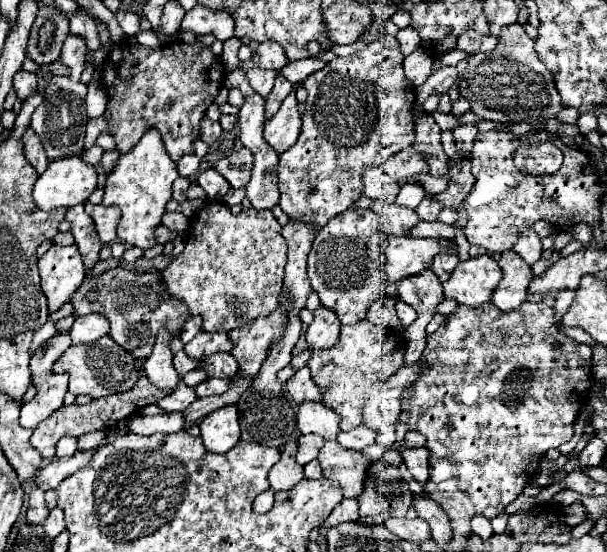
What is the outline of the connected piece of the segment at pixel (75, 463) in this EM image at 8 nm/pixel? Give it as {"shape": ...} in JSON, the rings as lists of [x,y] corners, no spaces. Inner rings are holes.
{"shape":[[[76,451],[72,457],[64,457],[64,459],[56,459],[52,463],[48,463],[44,469],[40,469],[34,477],[34,483],[38,489],[42,491],[50,491],[56,489],[58,483],[62,483],[66,477],[70,477],[72,473],[76,473],[80,467],[84,467],[94,451]]]}

